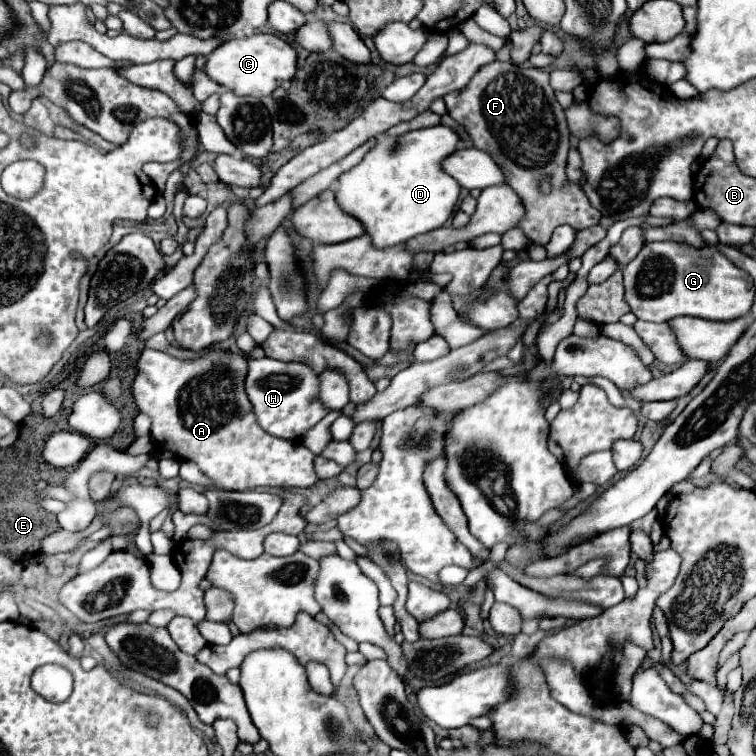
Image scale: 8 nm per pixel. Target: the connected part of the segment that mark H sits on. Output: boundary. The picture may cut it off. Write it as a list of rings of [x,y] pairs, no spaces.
[[[249,359],[247,375],[247,395],[253,403],[257,423],[271,435],[291,441],[301,441],[313,425],[317,425],[329,409],[319,399],[319,375],[303,363],[285,363],[277,359]]]

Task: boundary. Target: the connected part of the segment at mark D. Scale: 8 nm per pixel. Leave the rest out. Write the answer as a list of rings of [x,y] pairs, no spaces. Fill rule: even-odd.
[[[445,125],[409,131],[399,137],[391,137],[391,135],[383,137],[377,143],[377,147],[373,147],[363,157],[363,161],[359,165],[355,165],[351,171],[347,171],[339,177],[337,187],[335,187],[339,205],[347,213],[355,215],[357,219],[361,219],[365,223],[367,233],[373,239],[373,245],[381,247],[381,249],[405,243],[407,239],[411,239],[415,235],[429,233],[437,227],[443,227],[455,209],[455,203],[461,193],[461,185],[443,171],[441,161],[457,149],[459,141],[461,141],[461,137],[451,127],[445,127]]]

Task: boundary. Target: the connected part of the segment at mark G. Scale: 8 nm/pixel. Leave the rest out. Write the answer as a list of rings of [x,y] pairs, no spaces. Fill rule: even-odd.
[[[705,229],[703,239],[711,241],[709,247],[695,249],[687,243],[673,241],[645,243],[639,255],[623,269],[625,301],[637,319],[667,323],[675,317],[691,315],[711,321],[729,321],[749,313],[755,299],[753,279],[739,267],[733,267],[733,263],[717,251],[715,231]]]

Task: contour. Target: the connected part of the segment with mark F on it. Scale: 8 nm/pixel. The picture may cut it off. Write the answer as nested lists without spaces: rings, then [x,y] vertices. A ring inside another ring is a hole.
[[[491,61],[483,65],[471,81],[459,89],[451,91],[443,97],[449,115],[465,127],[469,133],[473,145],[493,157],[493,161],[505,171],[507,185],[513,187],[513,191],[523,199],[525,203],[525,219],[521,219],[519,227],[525,231],[525,235],[539,245],[547,245],[551,239],[551,233],[559,225],[571,225],[575,229],[581,229],[581,221],[593,221],[593,225],[599,223],[601,213],[589,203],[585,193],[581,191],[581,185],[571,183],[565,177],[565,165],[567,165],[567,151],[569,151],[569,129],[565,121],[565,113],[561,111],[561,105],[555,99],[555,91],[549,85],[549,77],[521,77],[517,75],[515,67],[505,67],[503,61]],[[543,179],[549,179],[551,191],[541,193],[539,185]]]

